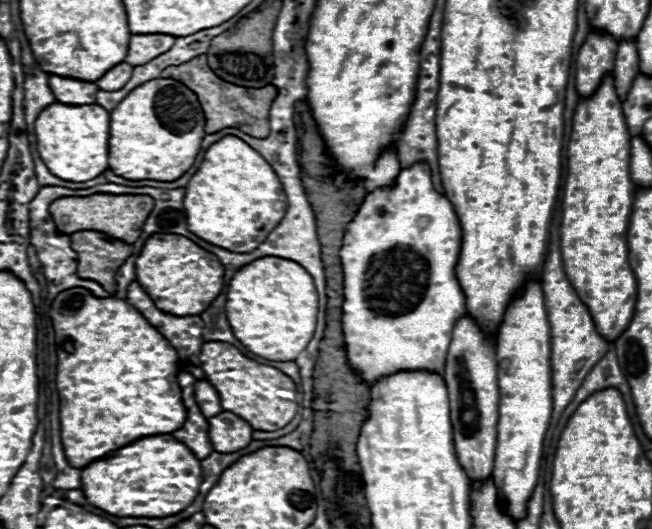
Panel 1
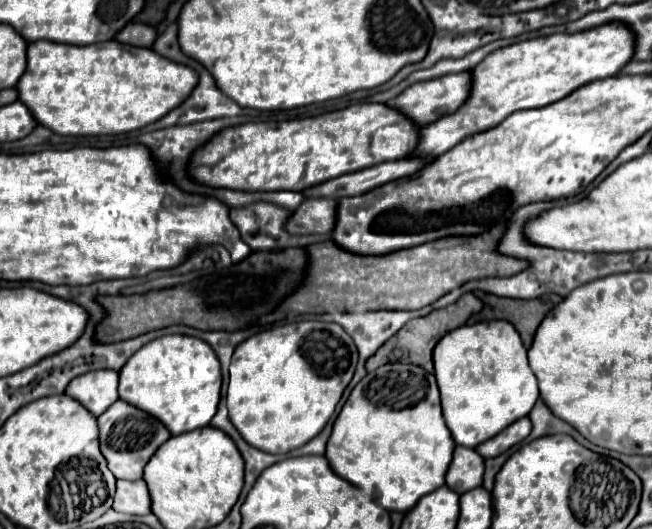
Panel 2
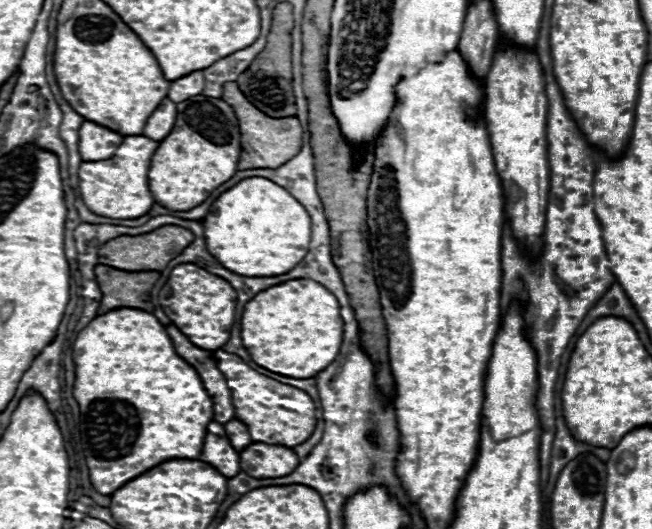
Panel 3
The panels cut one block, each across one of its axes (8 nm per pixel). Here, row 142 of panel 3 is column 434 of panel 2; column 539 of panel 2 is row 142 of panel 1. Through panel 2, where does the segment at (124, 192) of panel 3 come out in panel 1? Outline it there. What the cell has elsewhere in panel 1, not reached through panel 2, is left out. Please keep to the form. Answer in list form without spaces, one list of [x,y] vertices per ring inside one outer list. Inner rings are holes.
[[[54,102],[40,112],[34,124],[38,138],[38,154],[48,170],[60,180],[88,182],[108,170],[108,136],[110,112],[98,104],[68,106]]]

